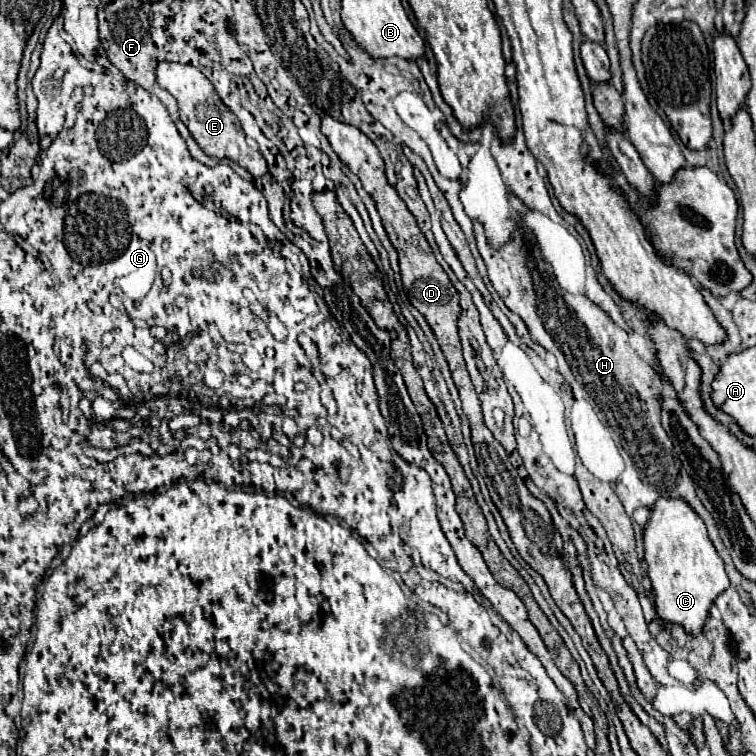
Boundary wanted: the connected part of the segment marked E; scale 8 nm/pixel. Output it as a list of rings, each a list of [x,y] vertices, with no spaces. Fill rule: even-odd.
[[[163,61],[157,67],[157,83],[177,99],[181,121],[191,131],[197,145],[209,157],[227,157],[227,159],[239,163],[241,167],[245,167],[253,177],[259,177],[259,175],[267,173],[265,157],[257,149],[247,145],[245,133],[241,129],[239,119],[231,113],[229,107],[223,105],[221,97],[215,91],[215,87],[211,85],[211,81],[199,69],[195,69],[191,65]]]

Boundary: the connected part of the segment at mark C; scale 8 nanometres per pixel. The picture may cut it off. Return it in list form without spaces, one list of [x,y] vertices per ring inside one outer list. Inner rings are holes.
[[[659,497],[645,525],[643,539],[659,619],[681,623],[693,635],[701,633],[715,597],[729,587],[723,559],[707,535],[705,521],[681,497]]]

